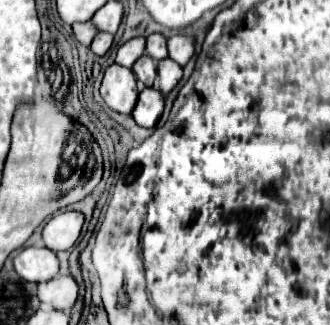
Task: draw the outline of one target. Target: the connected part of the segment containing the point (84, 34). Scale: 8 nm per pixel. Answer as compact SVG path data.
M88 21L88 23L76 23L76 25L72 25L72 29L74 29L74 37L76 37L84 47L88 47L88 45L92 43L94 35L96 35L96 27L92 25L92 21Z

